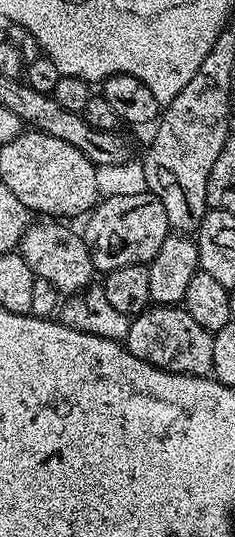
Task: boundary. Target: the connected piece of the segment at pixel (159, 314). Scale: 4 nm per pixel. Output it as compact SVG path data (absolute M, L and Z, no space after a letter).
M152 304L140 314L134 315L130 321L125 345L128 352L137 356L137 360L145 360L165 372L174 374L206 378L212 373L215 335L212 331L201 328L201 324L197 324L197 320L193 320L193 316L189 316L189 312L183 309L182 305Z

